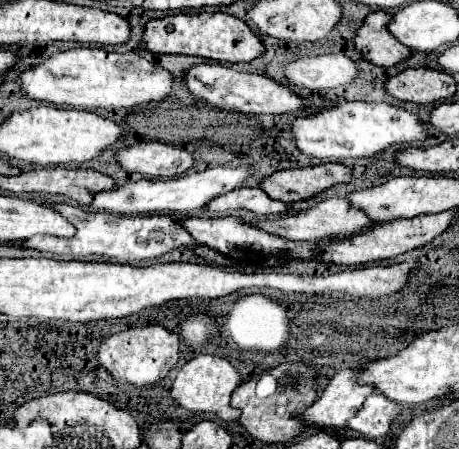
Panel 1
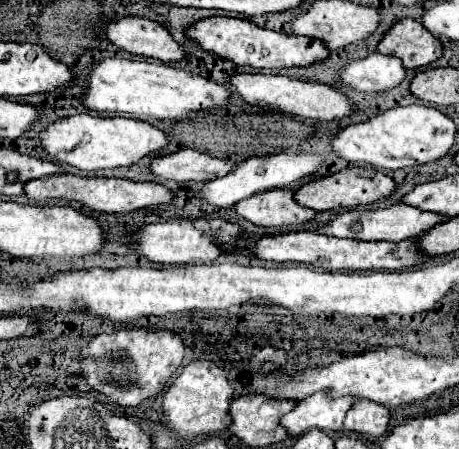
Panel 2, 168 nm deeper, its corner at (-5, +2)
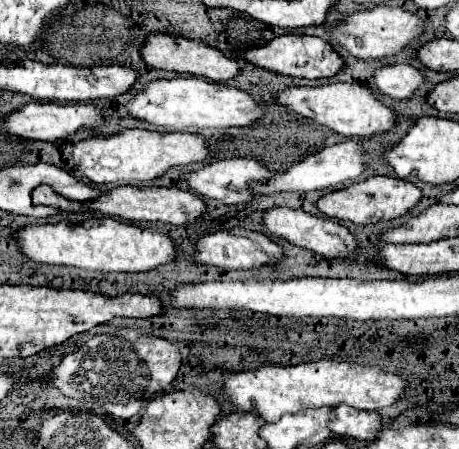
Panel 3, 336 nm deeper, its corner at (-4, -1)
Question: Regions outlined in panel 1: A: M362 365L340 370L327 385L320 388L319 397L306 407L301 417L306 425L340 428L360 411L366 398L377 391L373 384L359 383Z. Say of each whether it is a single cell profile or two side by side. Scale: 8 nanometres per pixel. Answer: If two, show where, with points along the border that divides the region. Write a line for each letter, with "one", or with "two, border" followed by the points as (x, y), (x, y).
A: one

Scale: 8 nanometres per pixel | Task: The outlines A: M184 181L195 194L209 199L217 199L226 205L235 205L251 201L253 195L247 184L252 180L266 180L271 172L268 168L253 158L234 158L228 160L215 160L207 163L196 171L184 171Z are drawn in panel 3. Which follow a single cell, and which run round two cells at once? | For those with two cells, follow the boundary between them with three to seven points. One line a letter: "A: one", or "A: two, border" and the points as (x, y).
A: one

